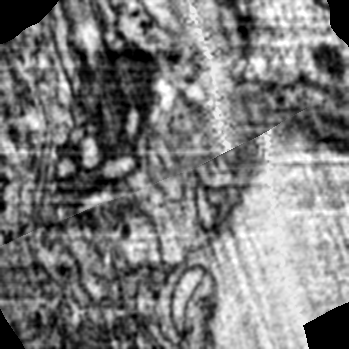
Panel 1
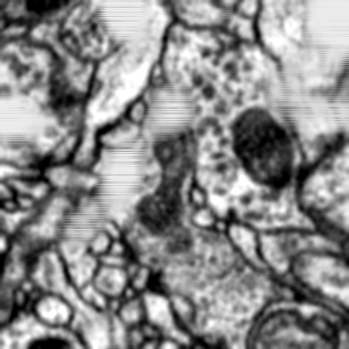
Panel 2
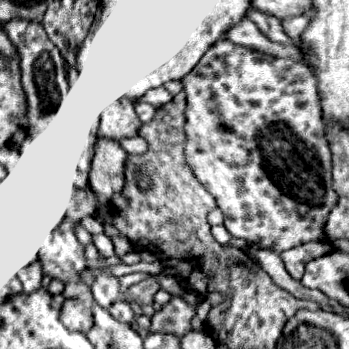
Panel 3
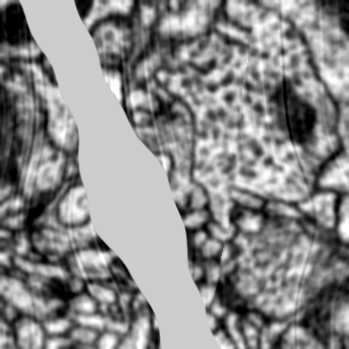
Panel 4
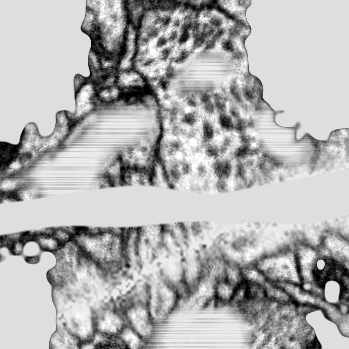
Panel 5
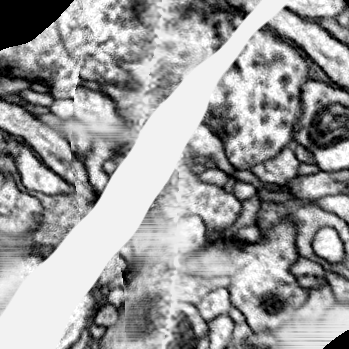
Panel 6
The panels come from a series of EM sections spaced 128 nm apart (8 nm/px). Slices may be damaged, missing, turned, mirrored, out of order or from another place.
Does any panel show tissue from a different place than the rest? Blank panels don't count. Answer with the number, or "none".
1

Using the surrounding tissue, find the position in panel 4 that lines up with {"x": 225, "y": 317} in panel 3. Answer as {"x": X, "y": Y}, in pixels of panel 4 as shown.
{"x": 240, "y": 269}

